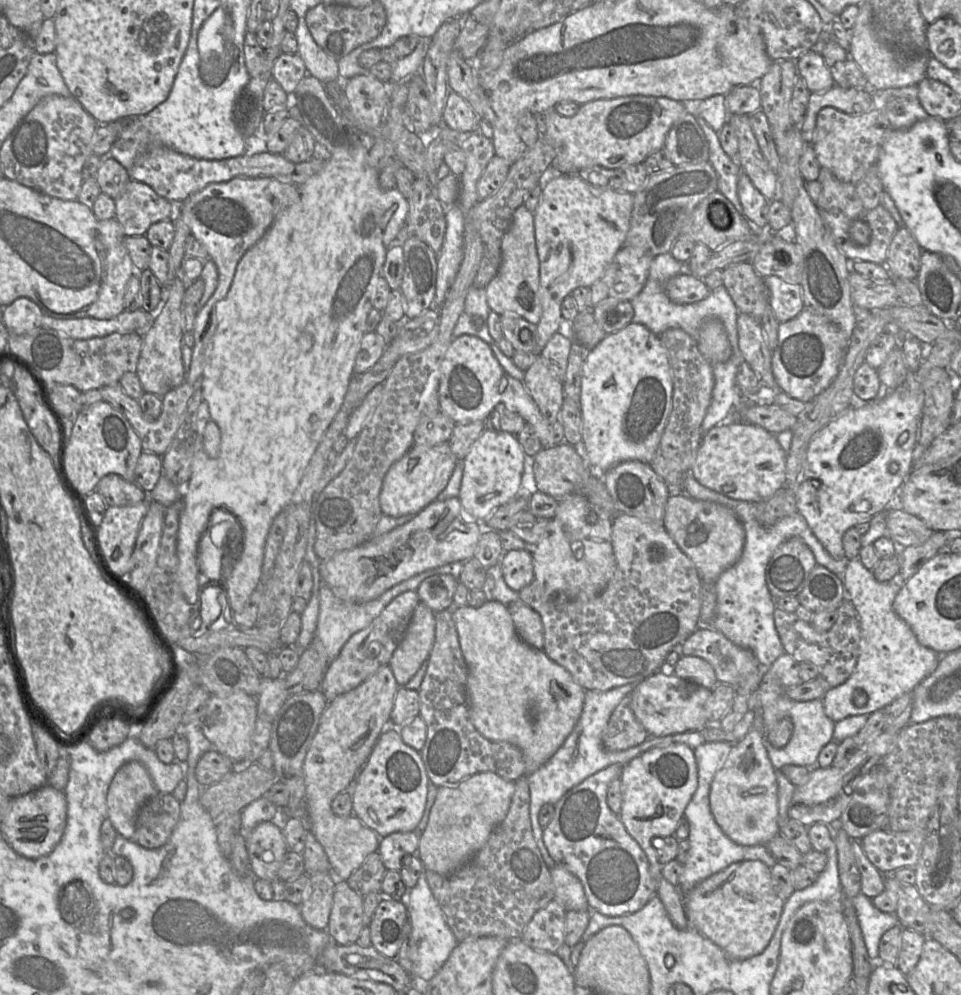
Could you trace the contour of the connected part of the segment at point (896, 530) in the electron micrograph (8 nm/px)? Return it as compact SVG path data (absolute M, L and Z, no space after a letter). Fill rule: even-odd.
M889 509L886 514L886 525L889 538L896 544L897 554L904 547L918 546L926 542L933 534L918 517L899 509Z

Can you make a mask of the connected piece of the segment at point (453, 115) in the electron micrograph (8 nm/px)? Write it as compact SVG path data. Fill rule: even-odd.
M454 91L447 96L442 121L460 134L469 134L480 129L481 123L479 116L469 103Z

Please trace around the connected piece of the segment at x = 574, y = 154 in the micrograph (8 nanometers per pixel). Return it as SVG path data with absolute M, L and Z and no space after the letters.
M632 95L598 99L580 105L572 117L561 116L554 109L543 113L546 132L541 137L556 150L556 157L551 164L556 169L556 174L577 174L580 170L593 166L616 169L624 165L641 164L650 154L662 149L669 130L686 113L682 102L666 97Z

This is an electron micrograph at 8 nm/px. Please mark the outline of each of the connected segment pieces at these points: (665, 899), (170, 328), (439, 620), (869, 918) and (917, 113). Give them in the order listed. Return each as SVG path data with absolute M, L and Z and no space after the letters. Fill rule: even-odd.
M684 743L653 747L630 760L620 774L622 806L619 818L627 832L645 852L651 874L657 880L657 894L673 925L679 930L688 928L683 893L662 876L654 846L660 838L675 835L684 810L698 786L697 763L694 749Z
M178 277L168 286L162 287L162 306L156 312L152 326L143 335L143 345L136 368L144 392L153 393L161 398L186 380L181 351L184 336L182 303L186 288Z
M452 608L435 615L435 641L418 690L419 715L427 726L427 737L420 754L428 778L440 787L456 784L477 773L494 772L515 782L527 775L523 754L511 743L486 739L472 724L467 701L468 667L460 648Z
M862 893L853 898L859 925L865 945L872 961L879 959L879 942L882 935L899 924L895 913L886 913L877 909L872 899Z
M917 86L890 88L885 90L871 90L874 107L886 116L892 130L903 130L928 118L928 114L922 108L918 97Z

